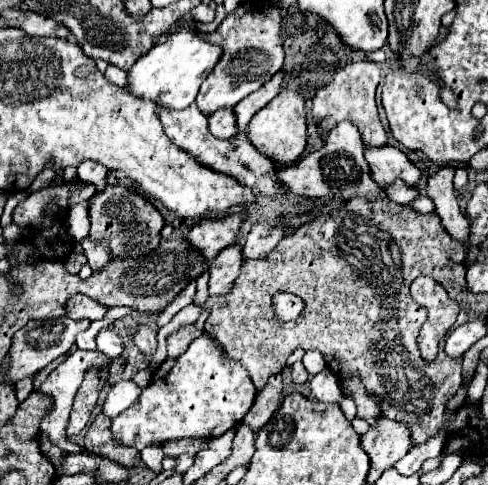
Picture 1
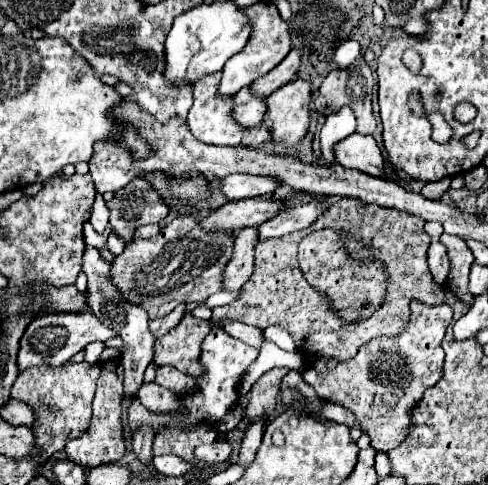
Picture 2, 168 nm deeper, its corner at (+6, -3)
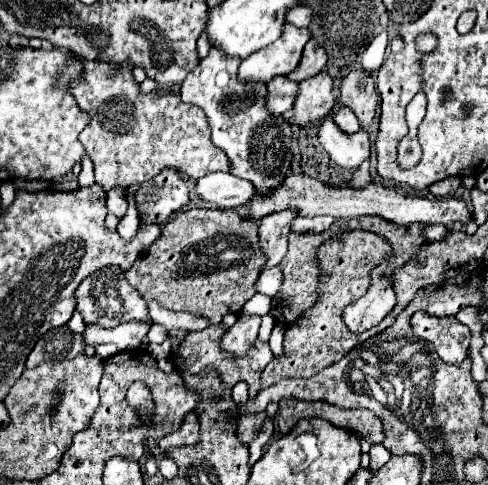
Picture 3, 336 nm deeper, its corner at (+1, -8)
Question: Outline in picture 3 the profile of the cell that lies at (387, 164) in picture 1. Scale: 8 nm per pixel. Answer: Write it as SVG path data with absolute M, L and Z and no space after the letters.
M325 118L319 126L317 138L339 168L359 168L361 162L369 158L371 144L365 130L345 134L331 118Z

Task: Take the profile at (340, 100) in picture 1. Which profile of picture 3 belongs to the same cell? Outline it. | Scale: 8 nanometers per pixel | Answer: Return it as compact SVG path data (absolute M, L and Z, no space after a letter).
M353 70L343 78L339 90L341 90L339 102L357 114L361 128L371 130L377 102L379 102L377 88L371 74L365 70Z

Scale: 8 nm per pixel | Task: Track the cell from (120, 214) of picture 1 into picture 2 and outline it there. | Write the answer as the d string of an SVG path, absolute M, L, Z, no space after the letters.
M142 177L130 181L114 193L106 203L110 211L110 227L126 243L134 239L138 227L146 223L160 223L168 215L168 207Z

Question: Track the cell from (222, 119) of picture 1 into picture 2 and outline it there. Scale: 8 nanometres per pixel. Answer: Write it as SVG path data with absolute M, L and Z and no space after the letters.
M248 87L244 91L238 91L234 95L232 117L244 129L256 127L264 119L264 99L252 99L252 93L248 91Z

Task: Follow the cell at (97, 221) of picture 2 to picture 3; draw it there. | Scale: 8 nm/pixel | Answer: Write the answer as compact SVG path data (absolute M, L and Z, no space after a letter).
M113 188L107 192L107 208L109 208L109 212L115 212L119 216L123 216L127 212L125 188Z

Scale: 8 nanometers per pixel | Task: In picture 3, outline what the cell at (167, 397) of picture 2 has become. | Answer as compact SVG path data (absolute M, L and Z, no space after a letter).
M189 414L189 416L185 416L185 422L181 424L181 428L177 432L159 440L159 448L161 448L161 452L167 452L167 450L179 448L179 446L193 446L199 440L201 440L199 422L193 414Z

